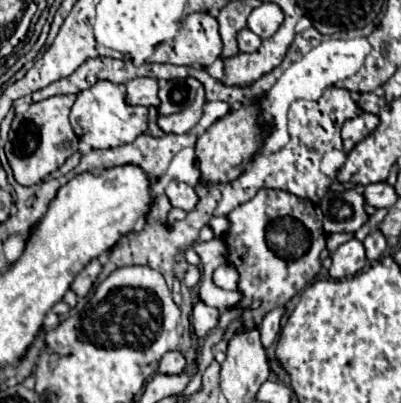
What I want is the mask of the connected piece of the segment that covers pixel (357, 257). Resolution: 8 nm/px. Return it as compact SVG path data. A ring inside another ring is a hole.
M352 237L348 243L340 245L334 251L332 267L330 267L330 277L332 279L342 279L342 277L356 275L358 271L362 271L366 267L366 263L368 263L368 259L366 259L362 241Z

